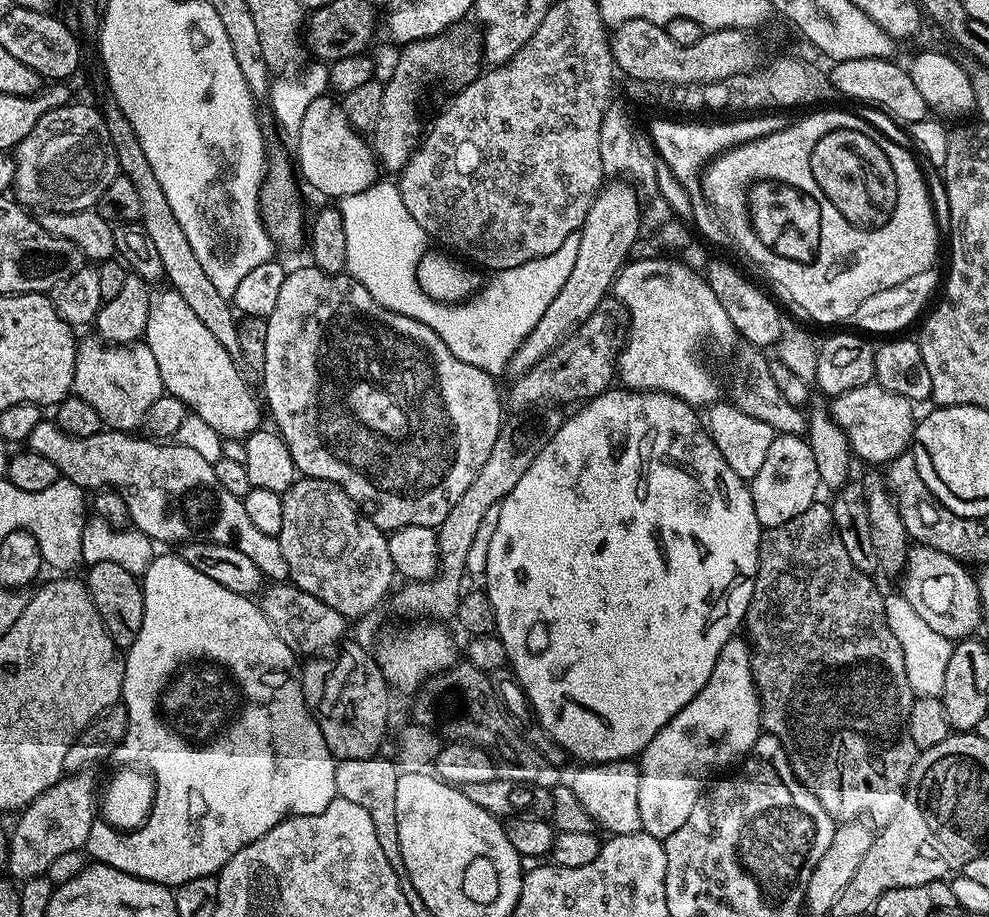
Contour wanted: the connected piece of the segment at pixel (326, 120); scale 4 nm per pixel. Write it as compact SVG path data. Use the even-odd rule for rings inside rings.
M322 95L307 107L294 147L294 160L305 185L308 183L314 191L324 196L343 198L358 194L377 183L378 161L369 141L353 128L343 107L337 101L335 104L331 98L331 95Z

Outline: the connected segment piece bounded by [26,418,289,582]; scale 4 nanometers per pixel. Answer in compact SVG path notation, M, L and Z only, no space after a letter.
M41 418L38 426L26 441L27 451L42 454L42 458L54 462L58 466L61 477L74 482L85 490L115 490L122 494L122 502L126 502L126 510L130 510L130 524L135 531L145 532L154 542L160 540L164 544L179 545L190 540L213 540L222 546L234 546L234 550L242 550L254 566L272 582L284 582L289 579L286 558L282 558L282 546L277 537L262 534L250 523L246 515L243 499L230 494L218 482L214 475L214 464L206 462L190 446L182 446L175 442L157 442L140 434L129 434L115 430L102 430L98 434L90 434L90 438L74 438L66 434L51 419Z

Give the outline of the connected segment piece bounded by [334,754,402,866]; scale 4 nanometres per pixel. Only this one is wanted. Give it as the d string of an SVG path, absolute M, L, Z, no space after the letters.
M377 754L370 758L350 758L341 760L336 765L334 782L336 795L346 802L355 802L366 810L370 822L374 822L374 830L378 834L378 842L386 853L386 862L402 865L402 846L398 846L398 814L394 810L394 793L398 790L400 772L397 765L390 759L383 760L383 755Z

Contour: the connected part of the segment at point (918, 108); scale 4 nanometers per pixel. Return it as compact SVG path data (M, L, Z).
M852 58L850 61L838 61L827 69L834 90L844 99L861 100L864 104L873 104L881 108L888 116L896 120L904 120L905 125L925 119L929 109L921 92L914 86L907 67L896 65L895 59L882 58Z

